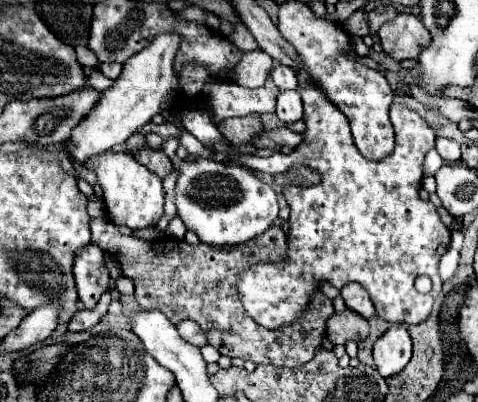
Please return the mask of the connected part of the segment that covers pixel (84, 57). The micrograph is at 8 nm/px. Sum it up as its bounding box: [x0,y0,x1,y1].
[76,47,98,67]

